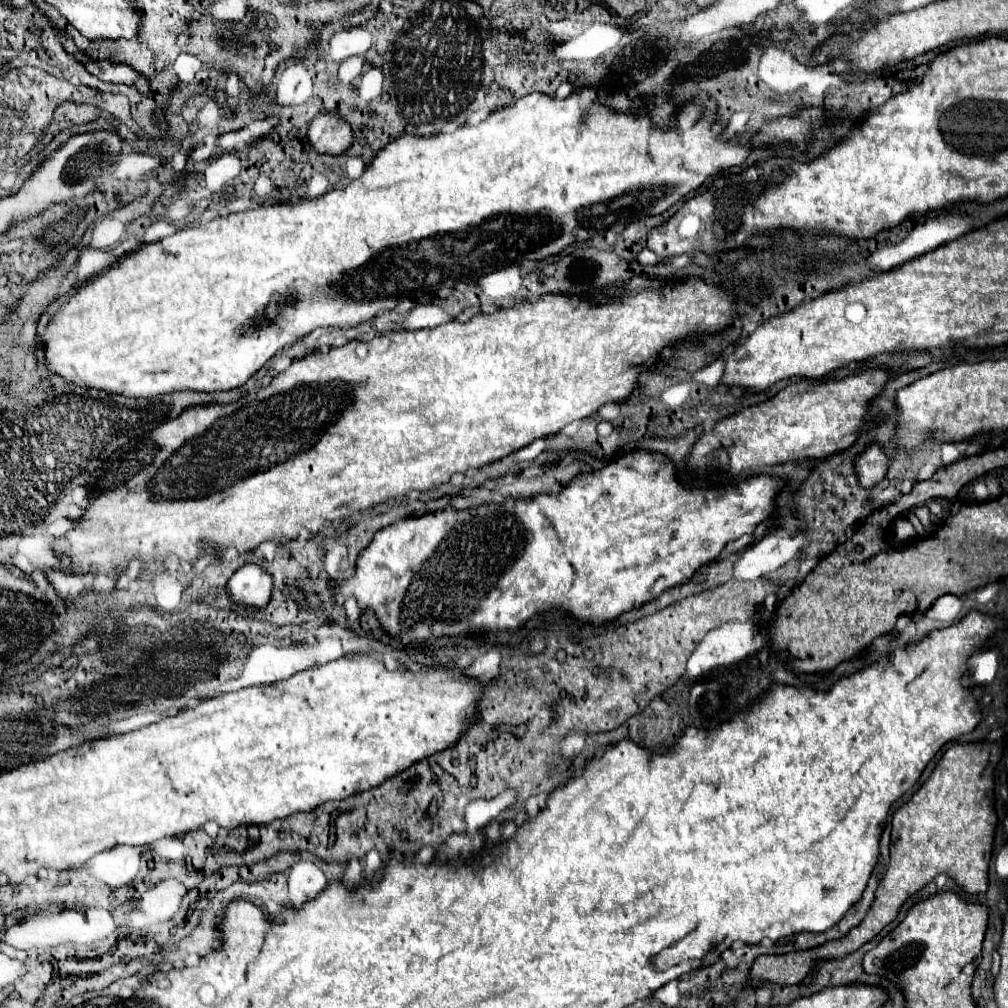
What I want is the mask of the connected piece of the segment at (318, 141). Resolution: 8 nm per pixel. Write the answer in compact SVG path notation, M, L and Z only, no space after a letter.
M319 115L309 125L309 141L317 153L341 155L353 141L351 127L337 115Z

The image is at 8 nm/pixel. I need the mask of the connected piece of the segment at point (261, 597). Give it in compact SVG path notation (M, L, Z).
M249 563L235 571L235 575L229 579L227 591L235 603L263 609L269 603L271 587L271 575L263 567Z

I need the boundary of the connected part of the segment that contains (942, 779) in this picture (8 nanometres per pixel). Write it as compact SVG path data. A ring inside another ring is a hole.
M991 741L955 743L951 749L947 749L923 787L893 815L891 863L877 887L875 901L867 917L843 939L829 941L817 949L757 957L751 969L751 981L755 981L755 985L765 981L777 985L795 985L809 973L813 961L843 957L859 949L895 919L899 907L909 895L925 887L941 873L957 879L967 893L985 893L989 881L989 859L993 853L993 835L997 827L993 797L993 769L997 761L999 755L993 751Z

